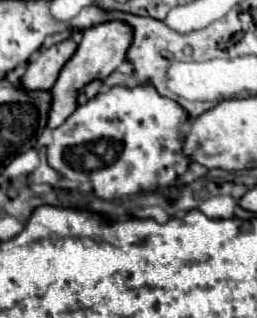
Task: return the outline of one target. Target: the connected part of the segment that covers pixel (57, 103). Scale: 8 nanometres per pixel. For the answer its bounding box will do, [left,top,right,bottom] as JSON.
[48,22,132,128]

